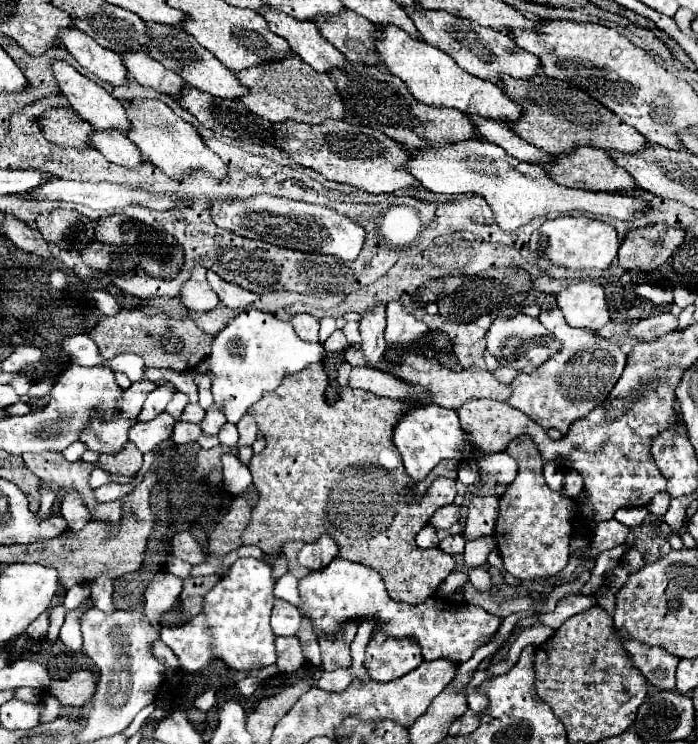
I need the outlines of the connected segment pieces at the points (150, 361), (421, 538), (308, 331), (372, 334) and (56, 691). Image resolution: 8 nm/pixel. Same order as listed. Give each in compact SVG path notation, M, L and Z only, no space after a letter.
M123 310L117 316L105 316L89 334L99 346L103 358L115 358L123 352L143 356L145 366L153 368L173 368L191 370L211 352L213 338L205 334L195 320L167 318L167 316L147 316L141 310Z
M423 526L423 528L417 532L415 540L417 540L417 546L419 546L419 548L435 548L435 546L439 546L437 532L435 532L435 528L431 528L431 526Z
M297 314L291 318L291 324L295 332L305 340L305 342L317 342L319 340L319 320L309 314Z
M379 306L371 312L365 312L361 322L361 350L365 356L365 362L369 368L377 368L381 362L381 356L385 352L385 340L383 340L383 330L385 330L385 306Z
M75 672L65 680L53 680L47 692L59 698L61 706L82 707L95 692L96 681L91 672Z

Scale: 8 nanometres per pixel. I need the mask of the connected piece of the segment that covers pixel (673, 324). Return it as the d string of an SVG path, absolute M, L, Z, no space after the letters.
M673 303L670 310L672 314L657 314L651 318L643 318L627 330L627 336L637 338L639 342L653 342L655 338L661 338L677 328L677 316L680 311L681 309Z

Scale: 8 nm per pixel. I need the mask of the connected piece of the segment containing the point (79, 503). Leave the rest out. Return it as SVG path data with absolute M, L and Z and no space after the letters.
M73 494L61 502L61 516L67 520L67 526L71 532L79 530L83 524L89 522L89 510L85 508L83 500Z

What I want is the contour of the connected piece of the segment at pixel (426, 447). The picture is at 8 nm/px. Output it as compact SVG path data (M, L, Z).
M415 404L411 408L407 408L397 424L393 426L391 432L391 440L397 448L397 452L403 458L403 466L409 474L409 478L413 480L413 484L419 484L421 480L427 478L427 474L441 462L447 458L453 460L467 460L471 458L471 452L465 450L467 444L467 436L463 434L463 428L459 424L457 412L437 406L437 404Z

